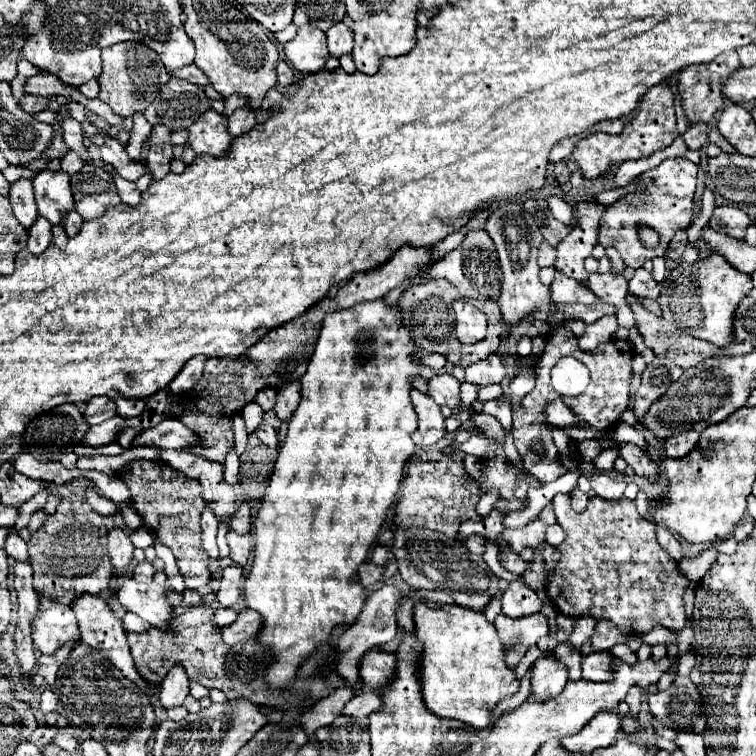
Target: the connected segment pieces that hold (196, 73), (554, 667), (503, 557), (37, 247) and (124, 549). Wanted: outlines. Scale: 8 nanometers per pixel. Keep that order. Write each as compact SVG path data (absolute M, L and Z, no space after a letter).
M189 65L189 67L181 67L179 71L173 71L171 75L175 77L181 77L181 79L187 79L191 83L197 83L201 87L207 87L209 85L209 79L207 75L203 75L203 71L197 67L197 65Z
M543 657L533 663L533 695L539 701L547 701L551 697L557 697L567 683L567 669L563 663L559 663L553 657Z
M509 545L499 549L499 563L515 575L523 575L523 571L527 569L527 561L523 561L517 553L513 553L513 549Z
M37 219L29 229L27 251L31 251L33 255L41 255L51 245L51 227L53 225L45 219Z
M115 527L107 533L107 551L115 563L115 573L117 575L123 575L127 565L131 565L131 559L133 559L133 543L131 543L131 537L129 537L129 531L127 529L121 529L121 527Z

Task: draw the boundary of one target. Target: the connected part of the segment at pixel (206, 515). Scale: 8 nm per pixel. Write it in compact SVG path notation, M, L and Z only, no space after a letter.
M203 509L203 517L201 517L201 529L203 529L203 547L207 551L209 557L219 557L219 549L215 543L217 537L217 515L211 509Z

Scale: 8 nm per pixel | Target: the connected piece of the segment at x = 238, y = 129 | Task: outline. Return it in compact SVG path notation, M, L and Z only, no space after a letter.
M241 107L237 109L231 117L229 117L229 131L233 137L243 135L247 131L253 129L255 121L257 121L257 109L249 109L249 107Z

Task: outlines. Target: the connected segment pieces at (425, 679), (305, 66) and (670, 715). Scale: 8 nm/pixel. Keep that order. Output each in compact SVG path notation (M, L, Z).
M417 603L413 621L415 637L423 643L419 681L425 707L441 719L457 719L475 729L485 729L497 703L519 691L519 681L505 663L505 649L495 627L483 613L459 605L431 609L425 603Z
M301 27L297 37L283 47L283 55L287 63L301 73L321 71L329 59L327 37L317 27Z
M677 677L665 691L647 693L647 703L653 717L671 729L703 735L707 727L705 703L687 677Z

